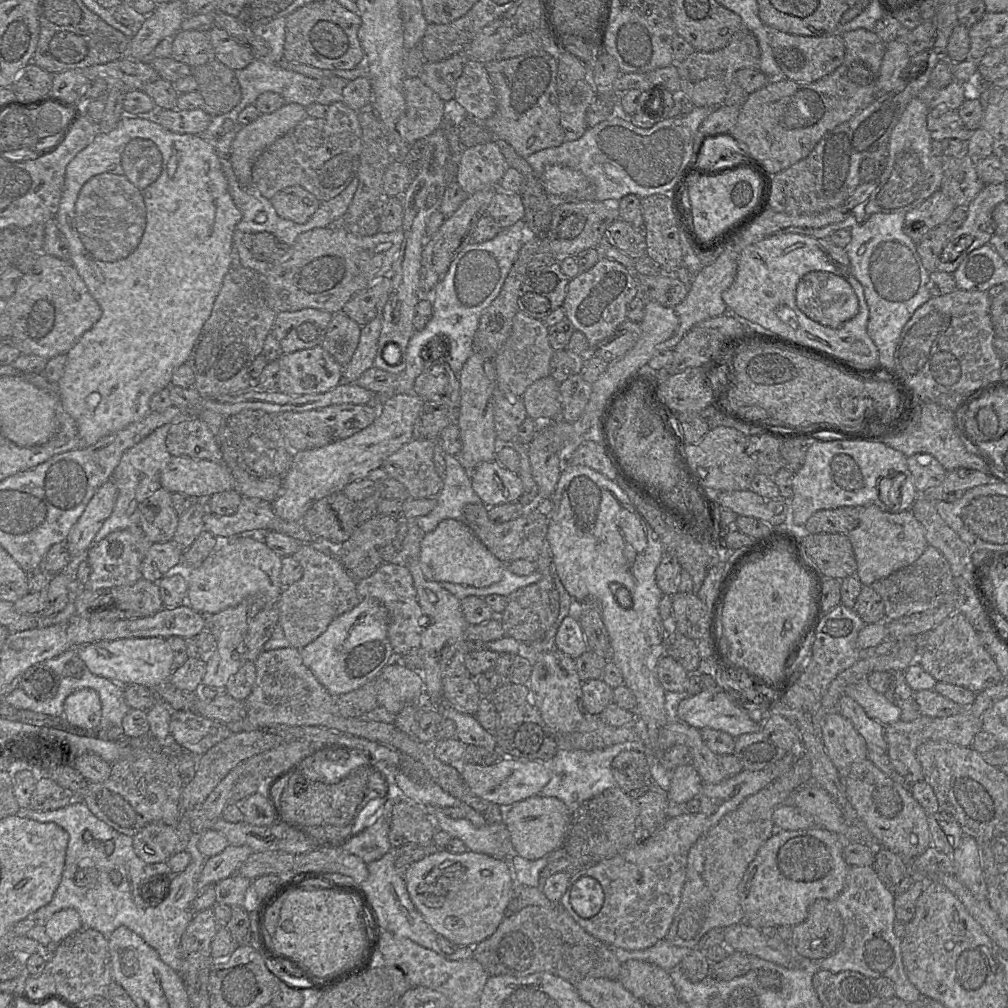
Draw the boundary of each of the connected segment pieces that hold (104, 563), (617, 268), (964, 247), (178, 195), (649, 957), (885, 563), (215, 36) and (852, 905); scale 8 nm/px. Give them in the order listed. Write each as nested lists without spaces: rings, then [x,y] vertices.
[[[119,530],[110,533],[97,544],[93,544],[87,551],[86,561],[90,565],[91,573],[83,588],[89,591],[129,586],[142,578],[141,563],[151,543],[144,537],[142,531],[130,532]]]
[[[602,255],[590,270],[581,272],[570,280],[563,307],[566,318],[576,330],[586,336],[591,348],[613,334],[627,320],[628,304],[637,295],[640,295],[639,287],[628,269],[616,260]]]
[[[1006,183],[988,184],[984,186],[968,205],[968,214],[964,223],[953,231],[951,238],[943,248],[940,257],[938,258],[937,271],[953,274],[970,252],[988,244],[994,233],[992,212],[998,204],[1006,200]]]
[[[124,114],[114,130],[109,133],[97,133],[92,143],[69,162],[56,215],[58,226],[68,240],[71,263],[102,309],[98,322],[86,331],[67,353],[64,374],[57,382],[64,409],[76,422],[79,434],[87,443],[87,447],[129,424],[143,420],[151,412],[151,397],[168,388],[174,371],[188,360],[202,327],[210,317],[224,277],[232,268],[233,234],[242,219],[242,213],[228,191],[228,181],[214,148],[199,135],[173,133],[150,120],[148,116]]]
[[[665,938],[643,950],[612,949],[621,963],[630,959],[641,960],[653,963],[666,971],[670,971],[672,968],[678,966],[682,959],[692,950],[686,947],[675,946]]]
[[[875,504],[854,508],[859,508],[859,523],[847,536],[857,561],[855,576],[863,586],[870,586],[873,582],[913,564],[924,553],[928,546],[924,527],[911,510],[890,513]]]
[[[213,27],[209,31],[215,59],[232,70],[242,70],[254,57],[244,46],[236,42],[225,30]]]
[[[850,866],[845,886],[834,900],[843,922],[843,938],[839,948],[818,961],[820,969],[833,973],[855,971],[869,979],[886,977],[894,985],[895,997],[912,1003],[922,997],[907,977],[902,962],[901,939],[893,930],[896,919],[894,893],[879,879],[873,866]]]

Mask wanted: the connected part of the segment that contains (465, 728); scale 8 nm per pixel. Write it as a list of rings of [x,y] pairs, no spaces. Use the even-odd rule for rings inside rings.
[[[444,701],[442,702],[441,715],[455,723],[455,738],[464,745],[475,745],[483,747],[488,751],[497,750],[497,743],[493,732],[484,729],[474,715],[458,712]]]

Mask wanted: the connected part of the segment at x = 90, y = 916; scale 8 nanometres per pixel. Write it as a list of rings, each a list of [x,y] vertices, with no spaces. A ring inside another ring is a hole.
[[[74,800],[63,808],[44,812],[21,808],[17,815],[41,823],[55,823],[69,834],[60,884],[52,900],[32,913],[28,919],[35,921],[36,924],[44,924],[56,912],[73,908],[79,913],[83,927],[94,929],[106,937],[109,937],[118,927],[126,926],[154,948],[165,964],[180,973],[181,937],[195,915],[192,902],[200,888],[199,878],[207,859],[198,849],[198,842],[202,834],[192,834],[186,848],[186,851],[191,855],[191,861],[183,872],[167,878],[156,877],[154,882],[149,885],[145,881],[147,863],[135,853],[132,837],[115,831],[105,822],[98,819],[82,800]],[[78,867],[84,868],[85,872],[76,873]]]

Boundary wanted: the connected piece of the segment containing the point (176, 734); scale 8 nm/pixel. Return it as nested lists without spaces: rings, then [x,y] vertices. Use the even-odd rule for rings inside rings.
[[[182,710],[171,711],[169,731],[177,744],[197,758],[233,733],[224,723]]]

